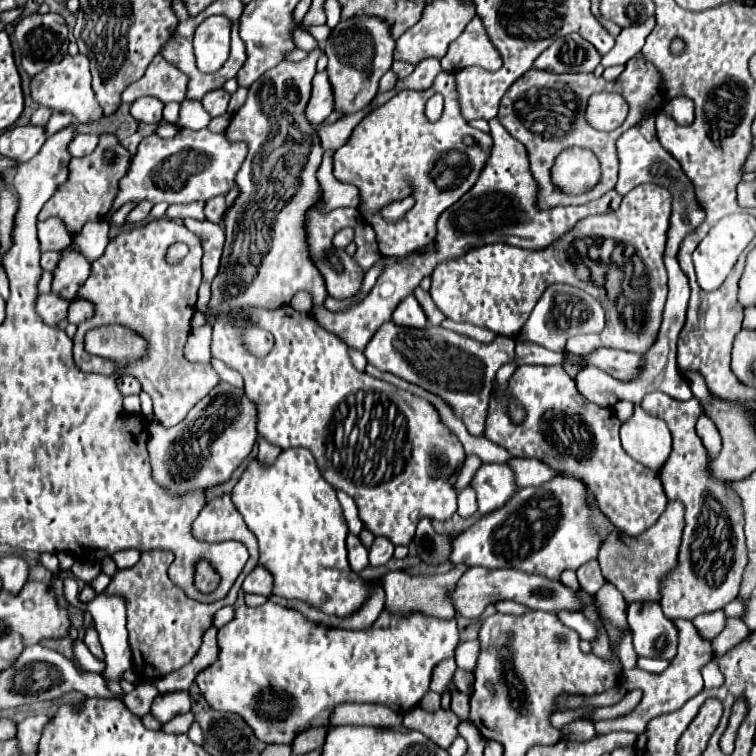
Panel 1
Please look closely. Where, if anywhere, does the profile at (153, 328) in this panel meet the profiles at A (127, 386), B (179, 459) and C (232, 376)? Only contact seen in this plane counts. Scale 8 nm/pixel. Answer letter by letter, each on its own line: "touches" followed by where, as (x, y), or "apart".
A: touches (136, 378)
B: touches (189, 412)
C: touches (215, 371)

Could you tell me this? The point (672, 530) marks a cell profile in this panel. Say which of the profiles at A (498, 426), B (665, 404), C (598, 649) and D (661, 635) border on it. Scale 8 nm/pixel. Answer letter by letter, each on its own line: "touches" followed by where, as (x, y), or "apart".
A: touches (647, 528)
B: touches (678, 549)
C: apart
D: touches (644, 601)

